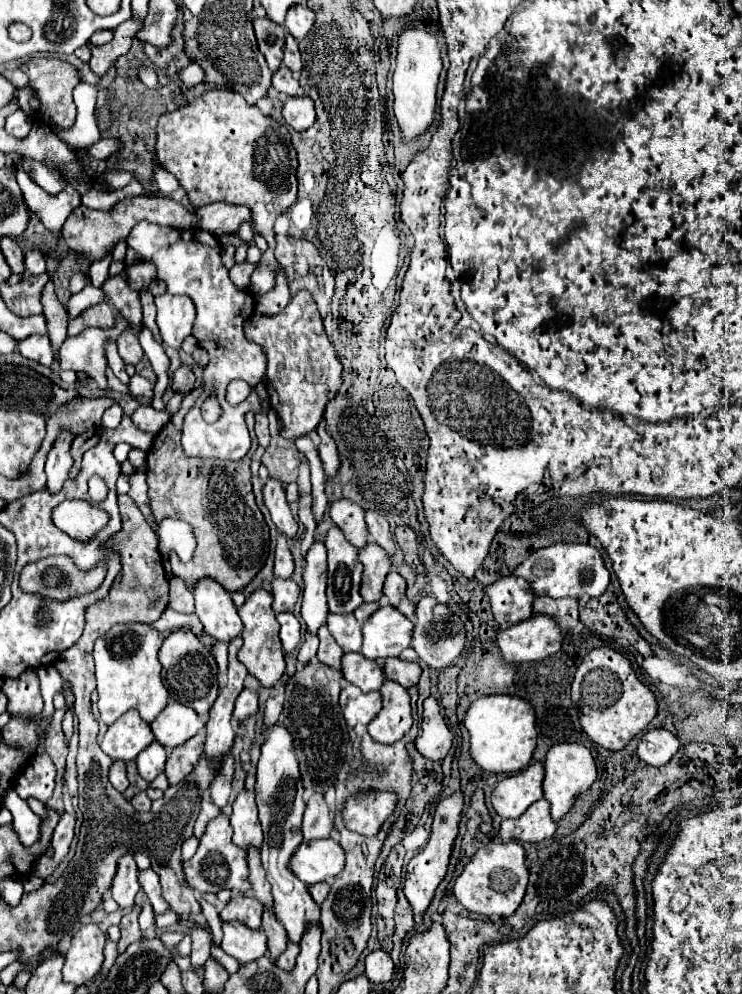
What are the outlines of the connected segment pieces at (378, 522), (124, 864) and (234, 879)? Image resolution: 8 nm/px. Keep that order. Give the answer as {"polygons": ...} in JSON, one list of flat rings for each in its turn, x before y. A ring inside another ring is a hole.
{"polygons":[[[371,510,365,514,365,522,367,522,367,528,369,528,371,536,373,536,373,542,377,542,389,556,393,556,397,542,393,538,389,522,381,514,371,512]],[[131,852,119,860,117,874,113,878,110,891,119,907,131,908,133,906,133,898,139,892,139,882,137,882,137,866]],[[219,814,215,820,209,822,207,832,203,834,199,848,195,852,195,856,187,862,183,862,183,872,185,872,185,880,189,882,191,888,199,890,199,892,219,892,223,888,229,890,239,890,239,892,247,892,251,888,247,876,247,858,243,854,243,850,239,850,233,842,231,842,233,830,229,818,225,814]]]}

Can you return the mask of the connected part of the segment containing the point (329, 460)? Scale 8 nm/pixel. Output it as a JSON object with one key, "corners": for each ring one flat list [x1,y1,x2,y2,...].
{"corners":[[325,418,319,422,317,432,319,432,319,436,321,436,319,458,321,458,321,464,323,464,323,472,325,472,325,476,327,476,327,480,329,480,329,478,335,476,335,472,339,470,339,452,337,452,337,444,335,444,335,440,333,440,331,434,327,432]]}

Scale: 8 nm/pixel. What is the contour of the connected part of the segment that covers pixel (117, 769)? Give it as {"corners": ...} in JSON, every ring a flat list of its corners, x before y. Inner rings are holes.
{"corners":[[115,760,109,768,109,782,119,790,119,792,125,792,125,788,129,786,127,782,127,768,125,768,125,762,121,760]]}

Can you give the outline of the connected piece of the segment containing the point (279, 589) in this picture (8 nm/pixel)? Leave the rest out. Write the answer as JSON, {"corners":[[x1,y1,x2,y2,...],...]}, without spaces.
{"corners":[[275,578,273,580,273,610,275,612,291,612,301,596,301,588,293,580,283,580]]}

